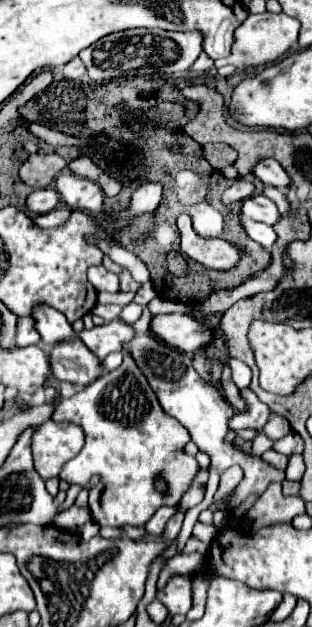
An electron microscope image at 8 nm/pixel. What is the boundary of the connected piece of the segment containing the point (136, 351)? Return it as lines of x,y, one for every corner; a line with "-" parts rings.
149,333
135,335
133,341
125,343
125,349
133,357
133,361
137,361
137,367
141,369
141,373
147,377
163,411
167,415
175,417
191,433
191,439
199,445
199,449
211,457
211,465
219,471
223,471
235,463
241,465
245,477
239,483
239,487
233,491
233,495
229,497
231,509
237,507
241,503
241,499
247,499
251,493
263,493
271,481
285,479
283,471
275,469
273,465
265,463
263,459
255,459
255,457
239,451
233,443
225,443
225,435
229,431
227,421
233,417
233,407
225,401
223,393
213,387
213,383
205,383
197,375
197,371
191,365
191,359
185,353
157,341

